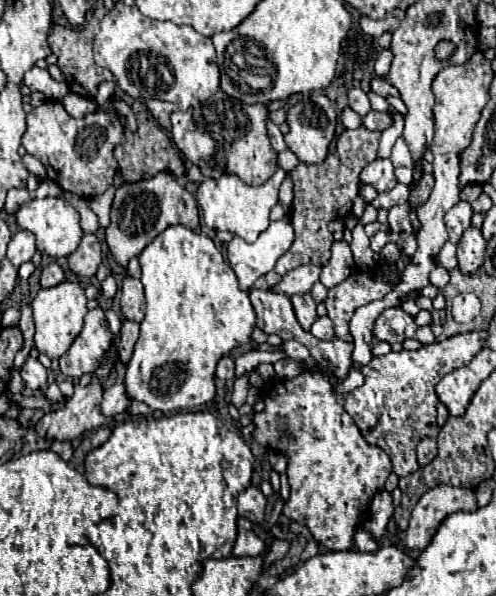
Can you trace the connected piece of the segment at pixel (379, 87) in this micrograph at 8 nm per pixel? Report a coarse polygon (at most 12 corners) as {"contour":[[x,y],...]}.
{"contour":[[374,77],[370,89],[374,93],[386,97],[396,93],[388,81]]}

